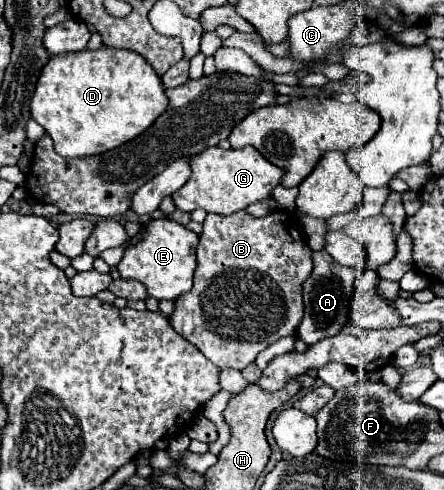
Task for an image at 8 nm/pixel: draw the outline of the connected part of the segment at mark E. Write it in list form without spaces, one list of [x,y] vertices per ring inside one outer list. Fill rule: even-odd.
[[[150,219],[142,223],[142,239],[128,247],[122,261],[116,265],[122,279],[136,279],[146,285],[146,291],[154,299],[176,299],[192,287],[192,273],[196,269],[196,245],[198,235],[172,219]]]

